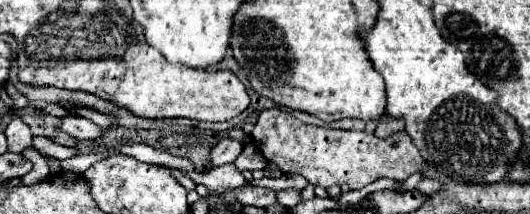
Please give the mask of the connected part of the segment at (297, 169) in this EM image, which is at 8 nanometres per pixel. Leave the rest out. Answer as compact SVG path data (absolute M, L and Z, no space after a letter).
M279 108L263 110L259 114L251 138L257 150L285 174L301 174L309 180L309 184L325 188L337 184L343 190L359 190L377 178L393 178L401 182L425 166L425 160L417 146L409 140L407 132L397 132L381 140L367 132L307 126Z

